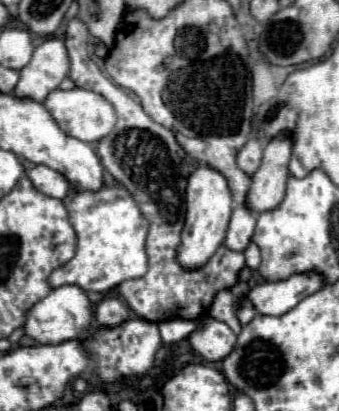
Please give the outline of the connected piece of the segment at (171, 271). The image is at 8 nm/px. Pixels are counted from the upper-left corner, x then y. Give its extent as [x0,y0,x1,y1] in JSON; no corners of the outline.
[66,19,244,321]

